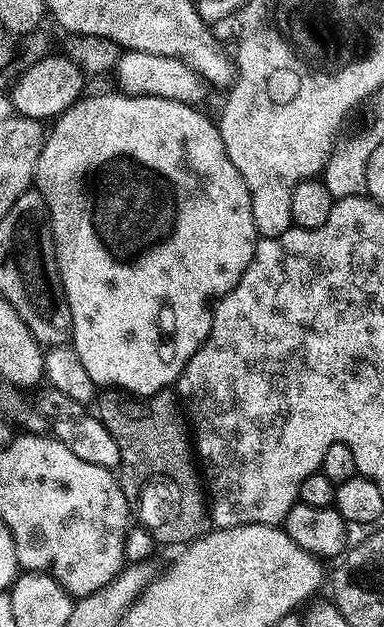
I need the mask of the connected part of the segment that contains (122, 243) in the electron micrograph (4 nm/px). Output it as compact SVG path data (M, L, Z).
M86 95L52 121L53 129L48 129L45 145L39 154L35 188L45 199L49 211L57 269L61 275L67 306L71 310L71 346L79 354L79 362L83 362L87 374L91 374L98 386L116 388L144 398L176 385L181 371L187 366L195 350L199 350L199 346L211 330L215 302L226 296L237 285L239 278L243 278L247 266L253 260L259 237L251 210L251 194L247 190L247 182L243 182L243 174L235 170L235 162L227 158L227 150L223 146L218 125L212 119L209 121L200 112L200 107L158 96L116 95Z

